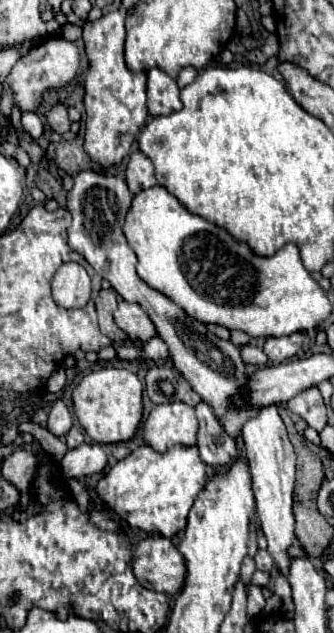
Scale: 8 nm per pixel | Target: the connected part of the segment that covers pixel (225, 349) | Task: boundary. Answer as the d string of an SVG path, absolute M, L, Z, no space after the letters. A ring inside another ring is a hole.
M83 170L75 176L73 190L67 194L67 210L73 216L69 226L69 246L83 254L83 258L95 268L97 274L111 282L111 288L127 302L139 304L151 322L155 324L157 336L169 346L169 358L173 366L185 376L189 386L203 398L205 404L211 406L223 430L231 438L241 438L241 430L247 420L255 418L261 406L253 406L249 402L249 392L245 384L249 382L249 374L245 370L245 362L241 360L239 348L229 340L217 338L207 326L179 308L173 300L169 300L159 290L151 288L147 282L139 278L135 272L137 256L127 244L123 234L123 224L127 212L131 208L133 194L127 188L127 182L121 176L109 176L97 170Z

